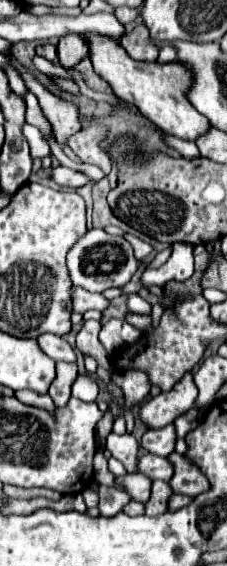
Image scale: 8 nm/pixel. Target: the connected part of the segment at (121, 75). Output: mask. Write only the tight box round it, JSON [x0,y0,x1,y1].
[84,32,210,140]

